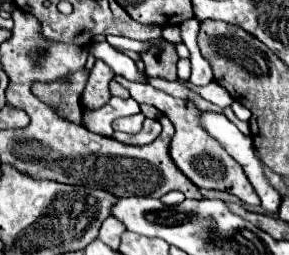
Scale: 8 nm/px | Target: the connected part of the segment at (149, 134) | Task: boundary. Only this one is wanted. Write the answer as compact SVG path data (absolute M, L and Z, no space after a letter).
M145 119L143 129L135 135L127 135L127 133L113 133L113 139L127 143L127 145L147 145L151 143L157 135L161 133L161 123L157 119Z

